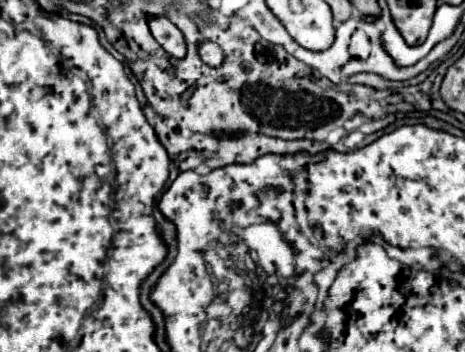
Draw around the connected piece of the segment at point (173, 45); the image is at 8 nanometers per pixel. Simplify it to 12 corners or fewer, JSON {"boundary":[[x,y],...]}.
{"boundary":[[148,16],[154,40],[184,58],[182,32],[166,16]]}

